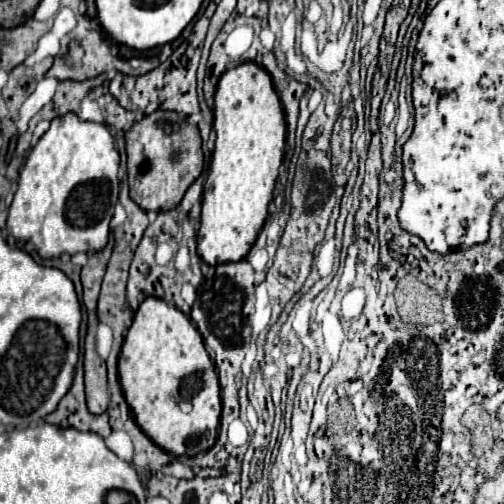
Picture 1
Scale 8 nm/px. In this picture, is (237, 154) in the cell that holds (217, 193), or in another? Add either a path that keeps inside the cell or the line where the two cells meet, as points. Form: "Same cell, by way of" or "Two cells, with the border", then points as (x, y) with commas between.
Same cell, by way of (228, 169)

